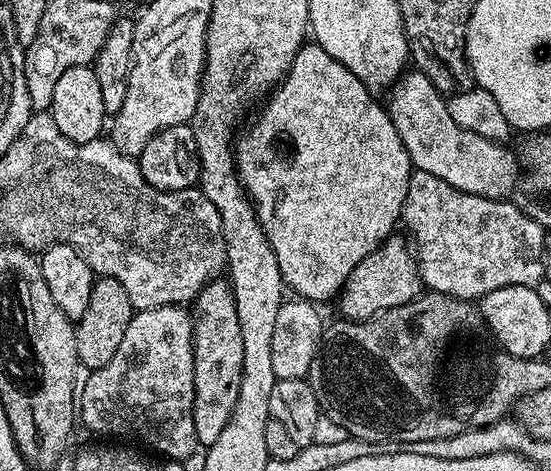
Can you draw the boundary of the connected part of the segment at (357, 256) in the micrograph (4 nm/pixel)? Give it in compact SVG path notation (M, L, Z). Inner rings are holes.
M314 41L304 42L303 48L293 57L291 68L282 83L271 92L269 98L258 108L259 116L251 123L251 128L243 136L236 138L233 143L235 152L235 170L239 173L239 182L243 184L248 196L253 200L255 214L259 216L259 228L265 233L265 237L273 253L277 257L277 265L281 269L281 277L288 288L296 291L298 298L310 301L316 305L323 305L326 299L334 300L343 290L345 281L353 269L369 253L382 247L388 239L392 238L391 231L400 222L403 206L405 205L405 193L409 189L409 181L413 174L411 158L405 145L401 145L401 137L397 137L397 129L393 125L391 115L386 106L378 103L373 91L354 76L343 64L333 59L325 49Z

